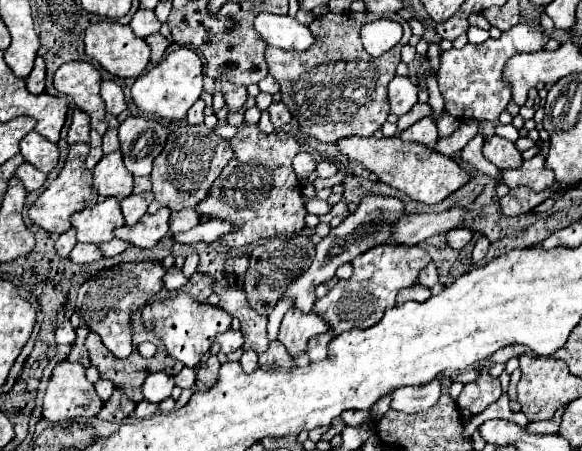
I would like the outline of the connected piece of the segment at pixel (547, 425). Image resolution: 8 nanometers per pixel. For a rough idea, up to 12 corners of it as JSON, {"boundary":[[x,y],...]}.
{"boundary":[[563,409],[553,419],[529,423],[533,435],[553,435],[559,429]]}

